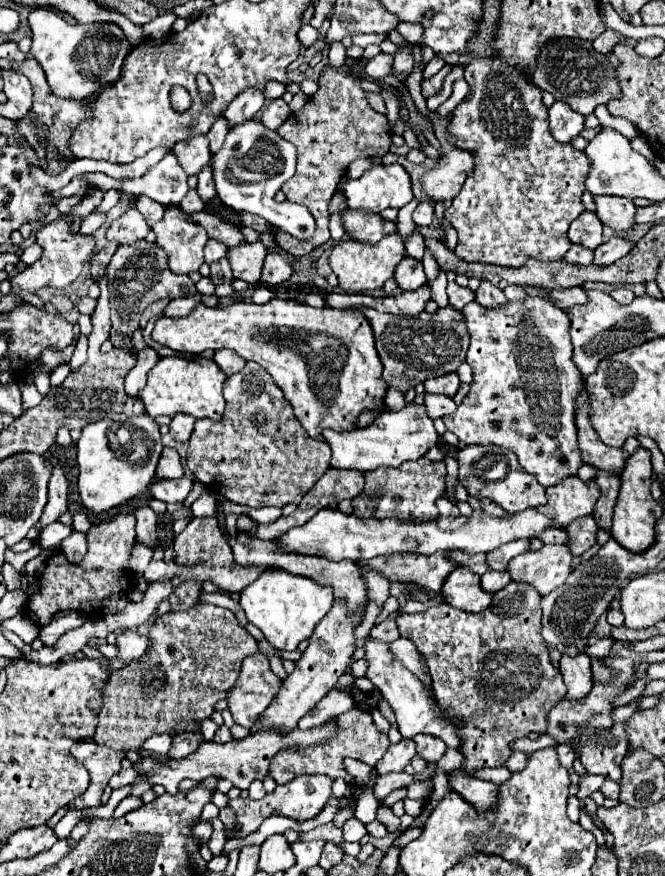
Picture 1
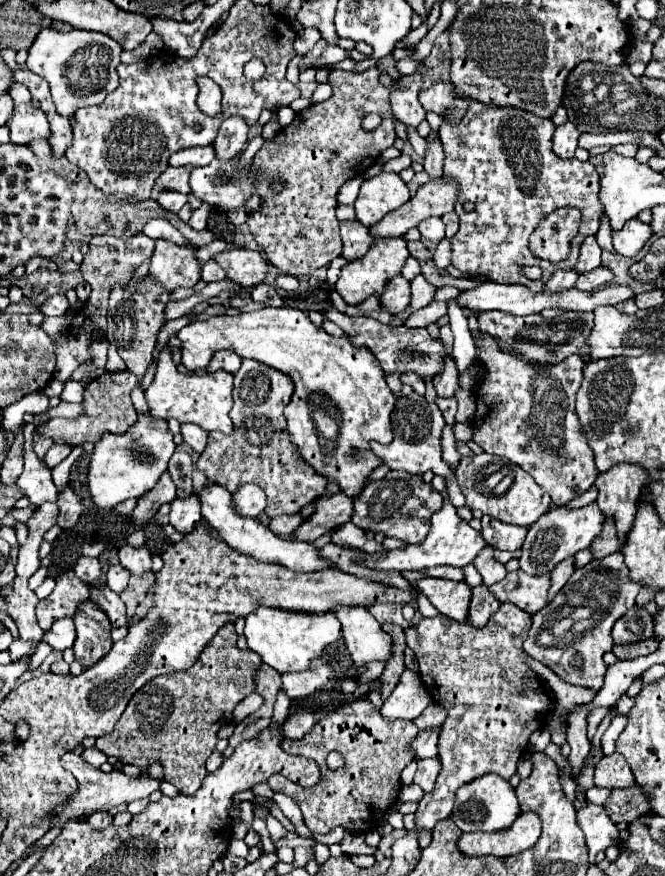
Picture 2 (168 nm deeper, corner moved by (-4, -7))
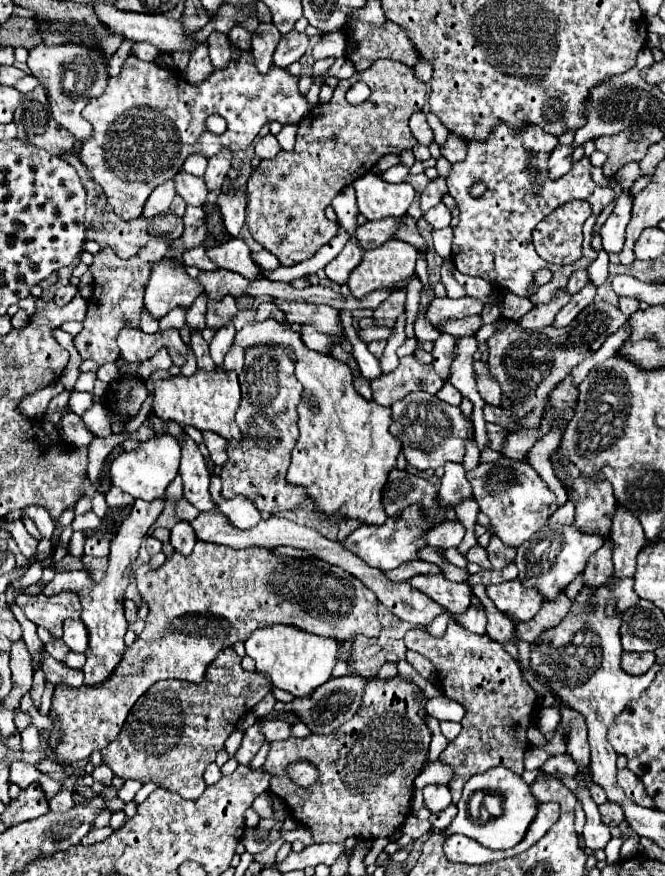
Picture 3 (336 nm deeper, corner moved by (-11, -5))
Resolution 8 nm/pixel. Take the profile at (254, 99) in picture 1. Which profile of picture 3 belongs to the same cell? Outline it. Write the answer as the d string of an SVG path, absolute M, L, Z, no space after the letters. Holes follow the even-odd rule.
M221 148L219 154L209 158L209 166L207 166L207 172L205 172L205 182L209 184L211 192L221 188L221 182L231 168L231 160L233 160L233 150L229 150L229 148Z

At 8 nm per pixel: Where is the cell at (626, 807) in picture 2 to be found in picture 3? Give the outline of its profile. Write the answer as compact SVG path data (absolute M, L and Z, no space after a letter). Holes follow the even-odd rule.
M605 802L599 806L599 812L601 812L601 820L603 824L607 826L613 826L613 824L621 824L625 820L625 814L623 814L623 808L615 802Z

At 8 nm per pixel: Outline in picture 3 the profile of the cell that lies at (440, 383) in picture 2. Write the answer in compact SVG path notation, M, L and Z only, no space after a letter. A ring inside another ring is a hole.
M441 334L435 342L435 348L433 348L433 366L435 366L435 372L441 376L441 380L449 380L449 368L451 368L451 362L455 358L455 338L449 336L449 334Z

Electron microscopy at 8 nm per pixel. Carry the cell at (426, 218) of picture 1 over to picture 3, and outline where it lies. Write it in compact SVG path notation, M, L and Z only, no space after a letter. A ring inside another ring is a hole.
M439 202L437 206L429 208L423 214L423 218L433 226L433 230L441 230L441 228L449 226L449 222L451 222L451 210L443 202Z

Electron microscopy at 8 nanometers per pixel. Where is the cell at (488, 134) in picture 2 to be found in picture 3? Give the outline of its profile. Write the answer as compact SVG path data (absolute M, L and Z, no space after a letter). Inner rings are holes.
M497 120L485 142L467 142L465 160L453 164L447 176L449 194L455 198L459 208L459 224L453 228L453 262L457 270L469 276L481 276L493 286L507 288L513 294L531 300L533 304L549 302L557 288L567 286L571 272L579 268L589 268L593 264L593 260L597 258L597 252L591 246L593 226L601 210L609 206L615 196L615 190L611 186L599 186L591 178L593 164L587 156L583 156L571 168L571 172L553 180L549 176L547 162L555 146L557 136L545 132L543 128L537 128L537 124L525 124L521 126L521 130L517 130L503 120ZM479 182L485 184L487 190L479 198L473 198L471 188ZM569 200L587 200L593 208L593 214L587 220L583 256L569 266L547 264L535 252L531 244L531 232L549 212ZM539 268L549 268L553 272L553 278L551 282L537 286L537 290L529 294L529 288L535 284L533 274Z

